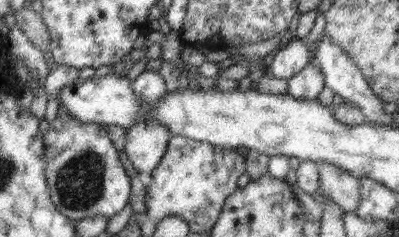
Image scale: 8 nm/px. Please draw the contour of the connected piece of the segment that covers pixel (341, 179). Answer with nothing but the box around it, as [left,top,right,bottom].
[316,163,360,212]

